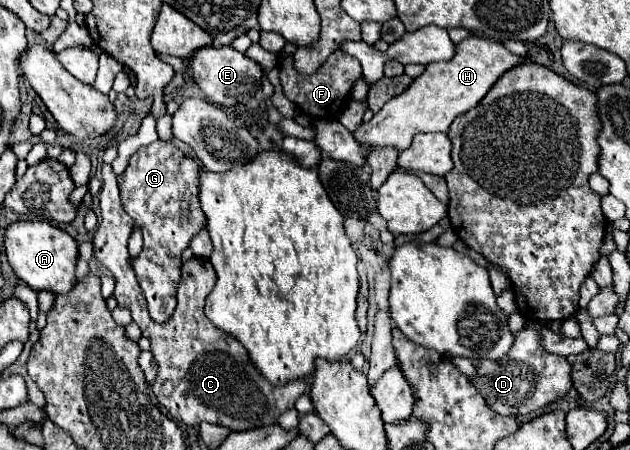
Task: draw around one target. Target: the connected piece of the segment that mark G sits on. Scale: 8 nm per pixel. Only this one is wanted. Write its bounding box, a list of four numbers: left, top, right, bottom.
[117,140,205,324]

